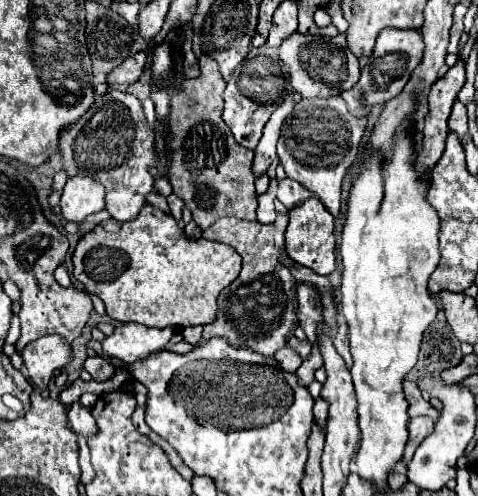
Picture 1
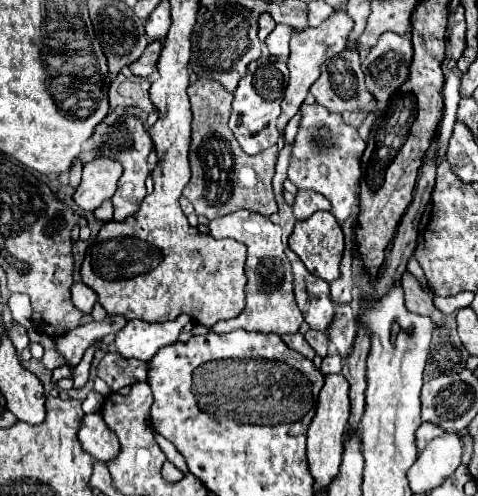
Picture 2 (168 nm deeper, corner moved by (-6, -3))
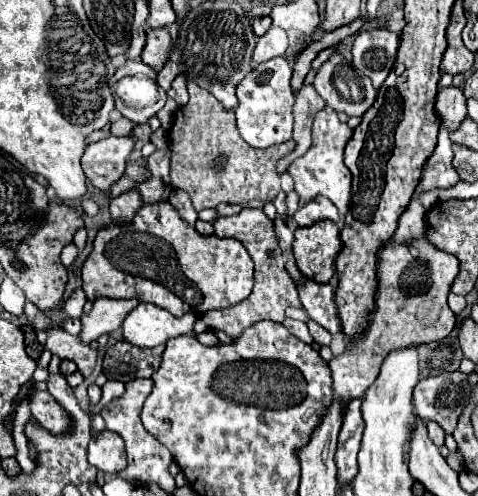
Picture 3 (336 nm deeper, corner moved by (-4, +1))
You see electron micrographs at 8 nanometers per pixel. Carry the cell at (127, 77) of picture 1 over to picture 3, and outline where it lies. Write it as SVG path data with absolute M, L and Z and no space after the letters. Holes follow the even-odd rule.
M167 27L161 29L147 29L147 43L141 53L141 61L153 69L161 69L169 59L173 47L173 39Z

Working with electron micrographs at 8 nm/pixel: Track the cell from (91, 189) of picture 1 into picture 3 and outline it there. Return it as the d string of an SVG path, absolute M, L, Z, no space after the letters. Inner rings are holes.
M115 137L89 143L81 163L87 179L93 187L105 191L109 189L125 171L125 163L129 153L133 151L135 141L131 137Z

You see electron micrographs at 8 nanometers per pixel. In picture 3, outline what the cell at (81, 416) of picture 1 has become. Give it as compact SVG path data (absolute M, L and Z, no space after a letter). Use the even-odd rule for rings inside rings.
M113 431L97 433L89 443L89 463L95 465L105 475L117 475L127 465L123 441Z

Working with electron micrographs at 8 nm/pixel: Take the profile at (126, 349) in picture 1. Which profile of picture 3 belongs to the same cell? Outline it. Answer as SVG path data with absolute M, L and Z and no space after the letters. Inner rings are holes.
M139 303L123 321L123 337L137 347L157 347L173 337L189 335L195 321L195 313L173 317L153 303Z

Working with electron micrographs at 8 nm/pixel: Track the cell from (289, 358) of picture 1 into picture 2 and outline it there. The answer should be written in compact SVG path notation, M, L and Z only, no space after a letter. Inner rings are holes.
M295 333L295 335L283 335L281 339L287 343L287 347L297 349L297 353L301 353L303 357L307 357L307 359L313 359L313 357L315 357L313 349L307 345L307 341L303 339L301 333Z

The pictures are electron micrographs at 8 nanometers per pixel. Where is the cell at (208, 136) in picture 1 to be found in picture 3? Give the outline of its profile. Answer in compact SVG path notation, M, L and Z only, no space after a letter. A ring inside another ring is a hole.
M187 83L187 89L189 89L189 103L177 109L173 125L167 131L169 151L171 151L171 171L169 171L171 187L177 187L189 193L195 211L217 207L219 203L243 205L253 199L259 199L265 203L271 201L281 191L277 161L281 157L287 157L293 151L293 139L287 141L285 145L273 145L273 149L253 149L251 145L245 145L245 141L241 141L241 135L237 133L237 127L235 127L235 115L221 109L219 101L209 91L205 91L195 83Z

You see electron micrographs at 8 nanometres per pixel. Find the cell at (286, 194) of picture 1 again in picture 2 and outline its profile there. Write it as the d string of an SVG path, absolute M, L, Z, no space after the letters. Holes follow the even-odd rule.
M309 189L297 191L295 203L293 203L293 213L295 213L297 219L307 219L311 213L321 211L321 209L323 211L331 209L329 201L321 193L315 193L315 191L309 191Z

